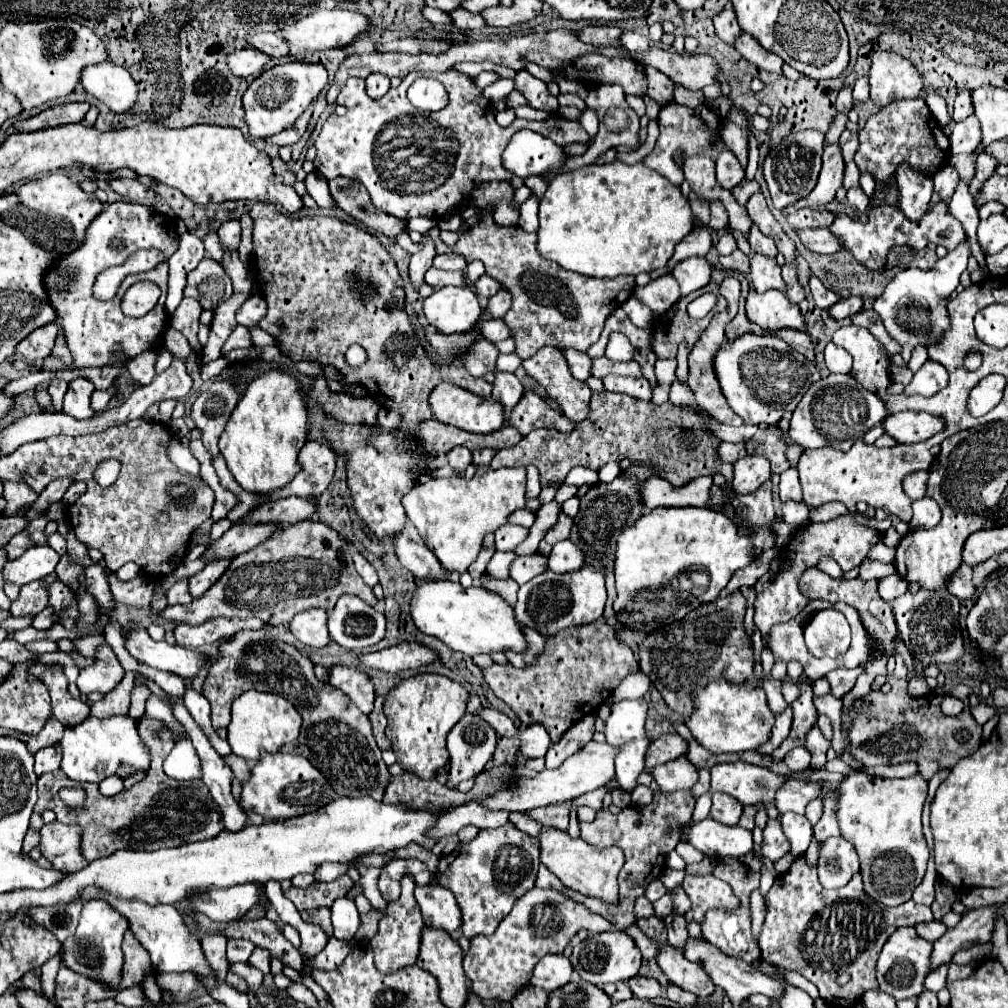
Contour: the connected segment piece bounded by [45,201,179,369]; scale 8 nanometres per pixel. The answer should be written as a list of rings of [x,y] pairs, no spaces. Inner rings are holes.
[[[117,201],[117,203],[107,205],[107,209],[103,209],[103,213],[99,213],[99,217],[89,225],[89,231],[87,231],[83,245],[71,253],[71,255],[81,255],[81,257],[77,257],[71,263],[67,263],[67,257],[61,257],[51,267],[51,271],[45,277],[45,285],[47,285],[51,305],[57,309],[57,317],[59,317],[57,321],[61,325],[61,329],[65,331],[67,345],[73,353],[73,367],[83,369],[83,367],[111,365],[115,361],[115,357],[111,353],[119,351],[119,349],[129,359],[133,359],[135,355],[147,351],[151,341],[155,341],[155,339],[159,341],[163,337],[163,333],[169,325],[167,313],[165,313],[167,271],[169,271],[167,261],[159,263],[151,271],[128,275],[111,301],[101,302],[93,299],[91,287],[93,287],[95,277],[103,269],[123,264],[139,249],[157,249],[165,255],[165,259],[169,259],[177,251],[177,245],[179,245],[179,237],[177,237],[173,219],[169,219],[157,211],[151,211],[149,207],[139,205],[139,203]],[[113,237],[123,237],[127,249],[125,251],[113,251],[109,247]],[[141,279],[149,279],[149,281],[159,285],[159,289],[161,289],[159,303],[145,317],[126,317],[121,310],[121,299],[127,289]]]

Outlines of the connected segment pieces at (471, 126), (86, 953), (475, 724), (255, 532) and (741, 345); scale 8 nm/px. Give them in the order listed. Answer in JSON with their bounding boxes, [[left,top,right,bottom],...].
[[313,69,589,219],[61,899,129,987],[447,713,497,789],[199,523,283,563],[713,333,815,425]]

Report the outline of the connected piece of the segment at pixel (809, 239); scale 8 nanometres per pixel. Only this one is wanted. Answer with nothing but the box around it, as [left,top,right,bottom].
[797,229,841,253]

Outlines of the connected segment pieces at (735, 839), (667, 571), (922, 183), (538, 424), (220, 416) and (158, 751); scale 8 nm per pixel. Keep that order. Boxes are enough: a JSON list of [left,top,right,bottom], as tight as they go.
[[685,819,753,857],[613,507,755,629],[895,165,933,221],[509,391,575,435],[191,381,239,457],[35,717,223,861]]

